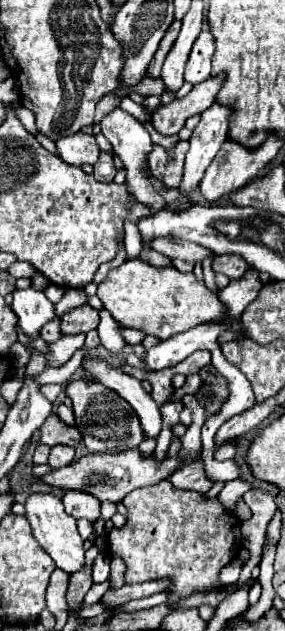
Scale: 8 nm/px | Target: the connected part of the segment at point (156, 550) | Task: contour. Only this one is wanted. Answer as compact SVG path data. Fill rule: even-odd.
M162 480L160 484L144 486L140 490L130 492L124 498L124 506L128 510L126 524L122 528L112 528L110 534L106 536L106 542L108 542L110 554L122 558L126 564L126 574L124 574L126 584L140 584L152 578L162 578L162 574L168 574L174 580L174 586L170 588L172 596L168 602L178 602L180 598L192 592L204 592L204 590L212 590L220 586L216 580L220 568L234 558L232 548L240 548L240 534L238 534L240 520L224 508L218 496L206 498L200 492L178 490L168 480ZM218 548L228 548L228 552L224 552L226 556L218 556Z

